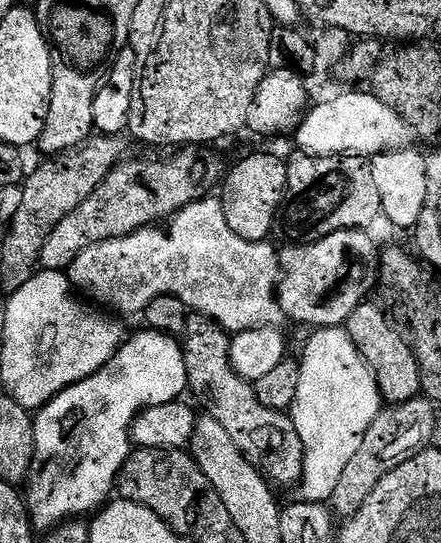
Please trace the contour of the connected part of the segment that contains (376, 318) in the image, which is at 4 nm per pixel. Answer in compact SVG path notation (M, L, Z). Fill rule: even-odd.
M365 300L359 304L347 319L344 328L348 336L352 336L352 344L356 344L368 368L372 368L372 376L376 376L383 403L399 406L422 394L420 368L414 355L414 347L410 345L407 335L395 325L391 315L377 301L372 301Z

